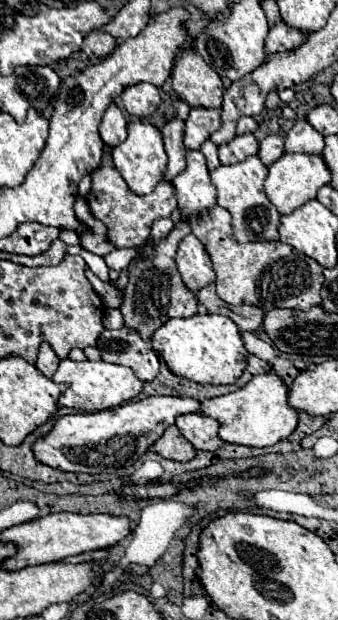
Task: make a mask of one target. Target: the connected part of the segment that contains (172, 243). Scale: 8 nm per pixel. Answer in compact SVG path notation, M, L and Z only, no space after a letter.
M176 221L174 229L154 247L152 255L146 259L134 259L128 267L128 285L124 289L124 303L120 307L124 325L138 329L146 341L150 341L152 333L162 327L166 321L174 317L192 317L198 315L198 299L194 291L182 281L182 275L176 267L176 249L180 240L190 233L190 225L186 221Z

